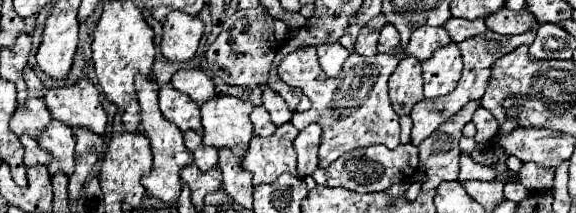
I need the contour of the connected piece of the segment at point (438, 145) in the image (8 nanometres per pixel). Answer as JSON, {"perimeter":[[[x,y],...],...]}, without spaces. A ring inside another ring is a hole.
{"perimeter":[[[481,101],[467,103],[457,115],[453,115],[439,131],[419,145],[419,170],[426,175],[423,193],[437,189],[443,181],[455,181],[459,175],[459,139],[461,129],[471,121],[475,109],[481,107]]]}

